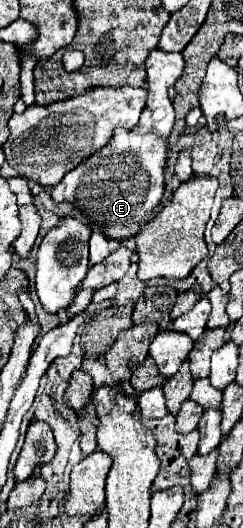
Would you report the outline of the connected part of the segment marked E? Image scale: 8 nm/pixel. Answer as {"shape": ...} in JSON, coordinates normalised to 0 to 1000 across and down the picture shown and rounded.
{"shape":[[[630,93],[605,108],[605,199],[572,233],[547,244],[473,244],[457,267],[407,290],[358,297],[292,320],[259,343],[210,354],[226,384],[300,384],[342,407],[399,422],[449,453],[556,449],[588,426],[588,411],[654,388],[679,358],[679,305],[687,305],[687,259],[712,241],[712,199],[687,184],[687,169],[745,146],[761,116],[745,100],[679,100]]]}

